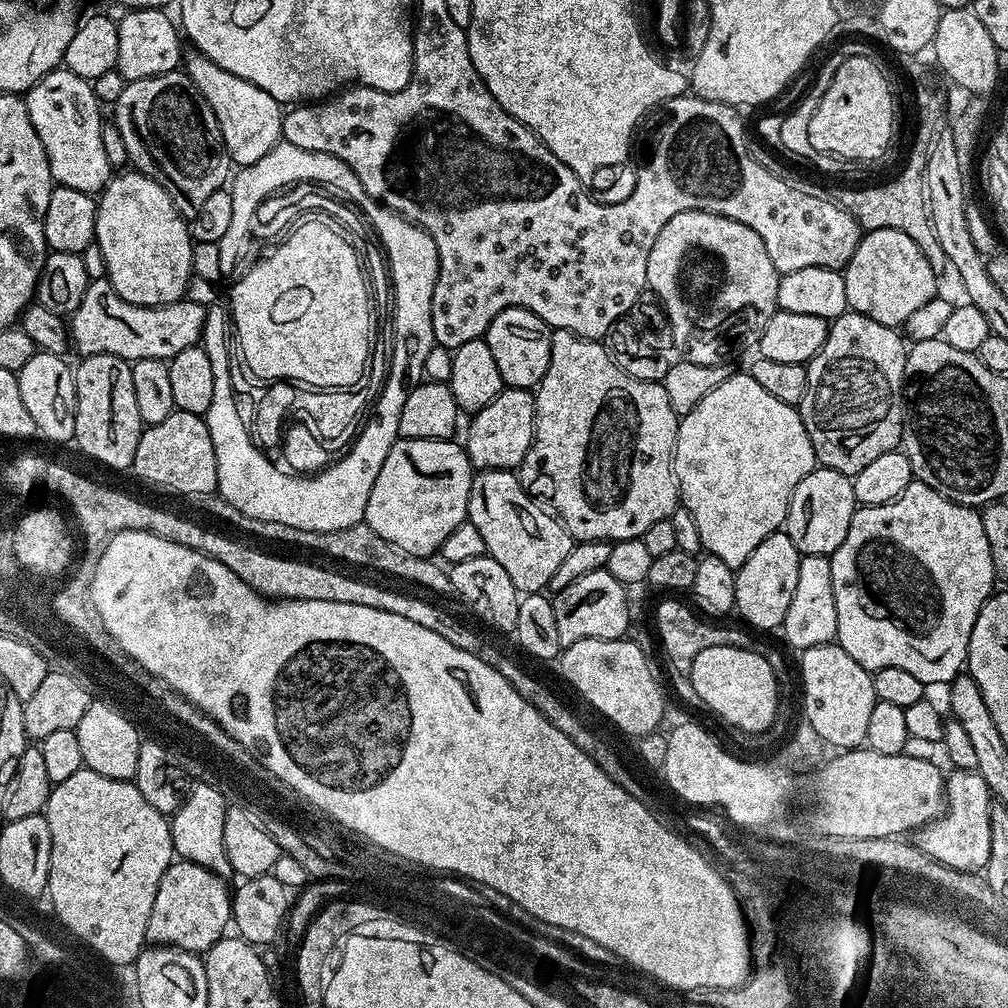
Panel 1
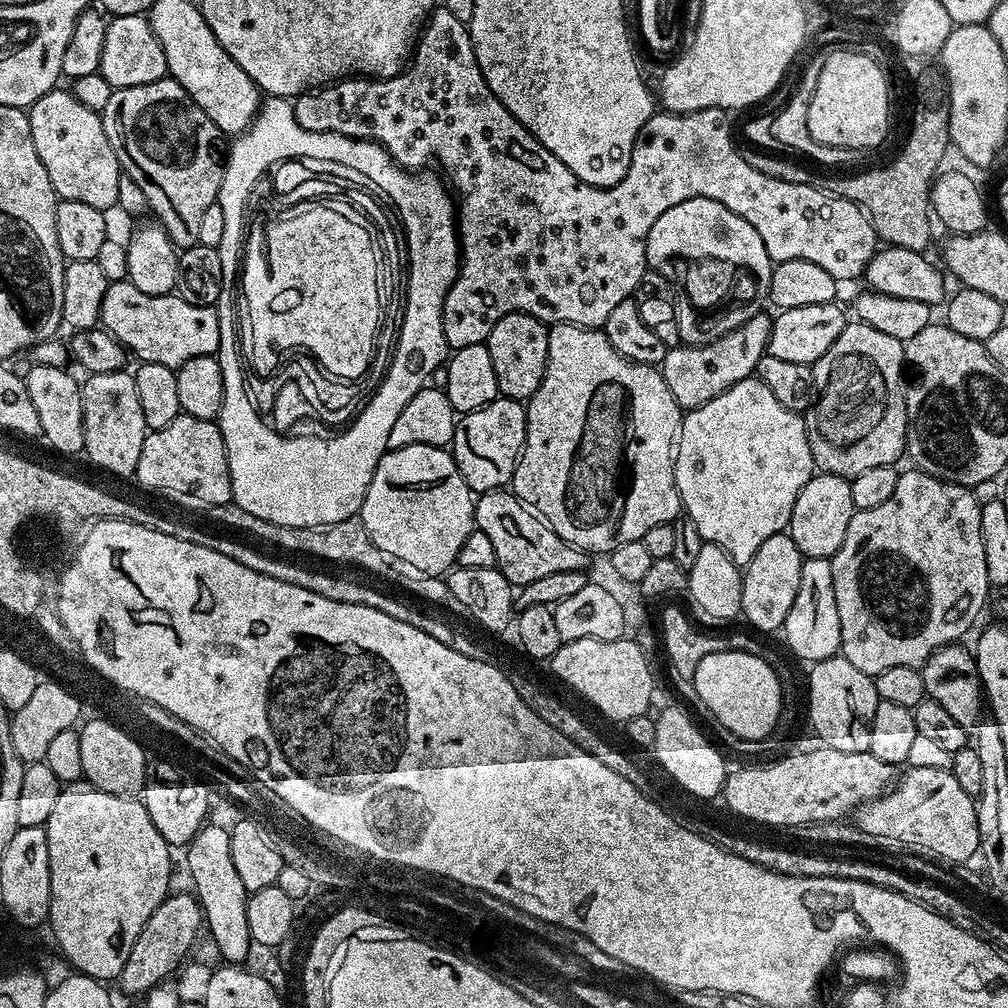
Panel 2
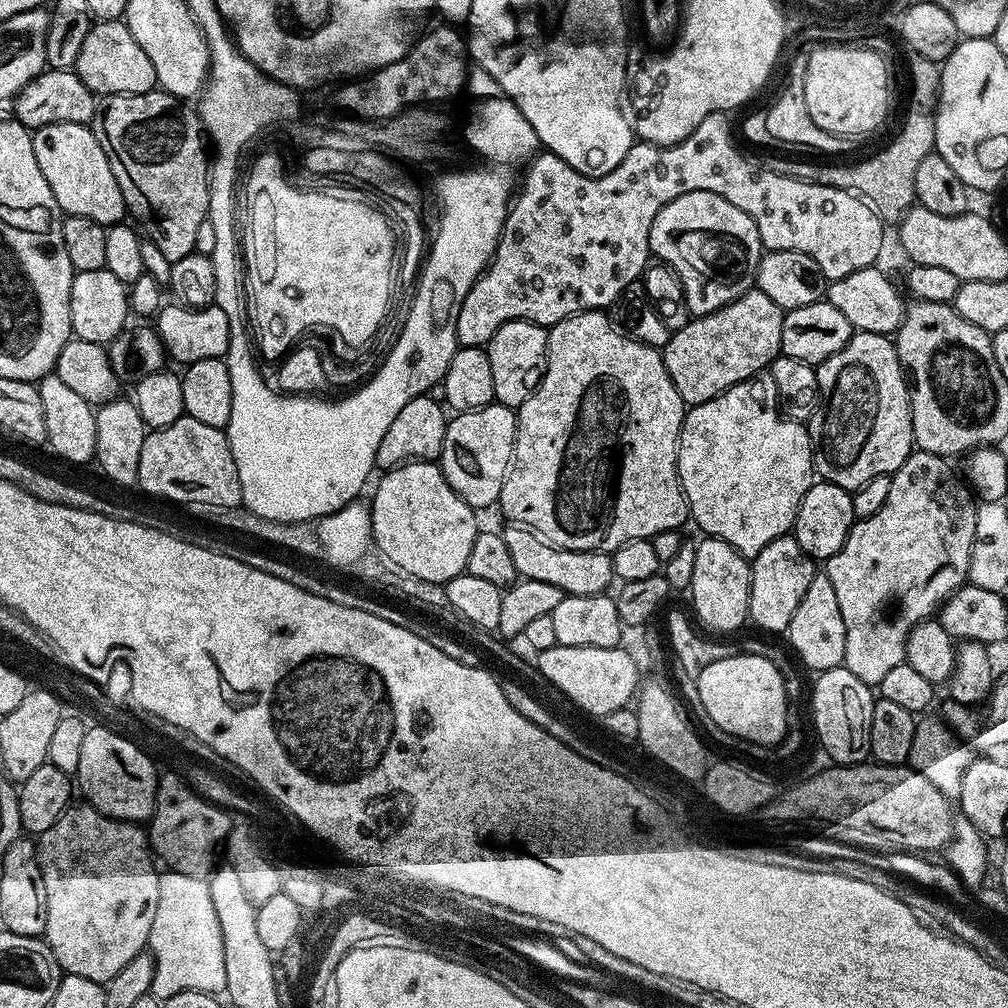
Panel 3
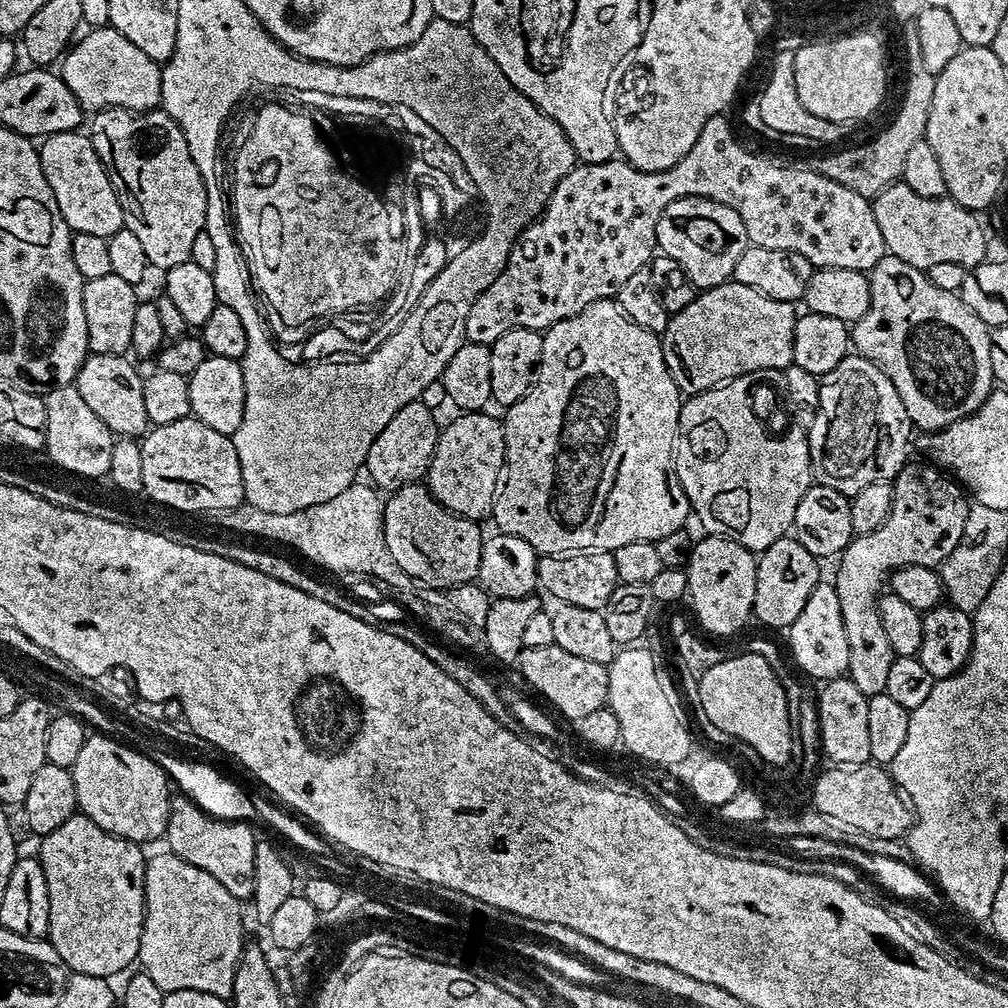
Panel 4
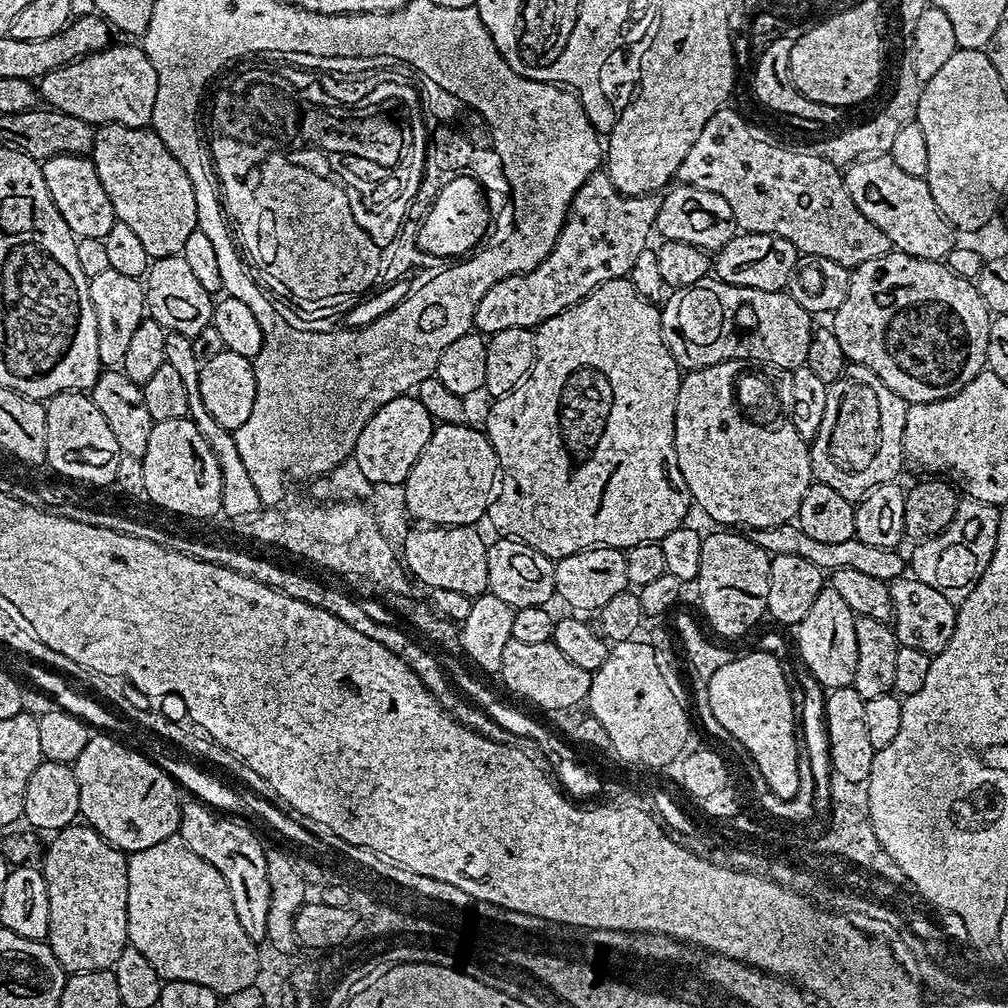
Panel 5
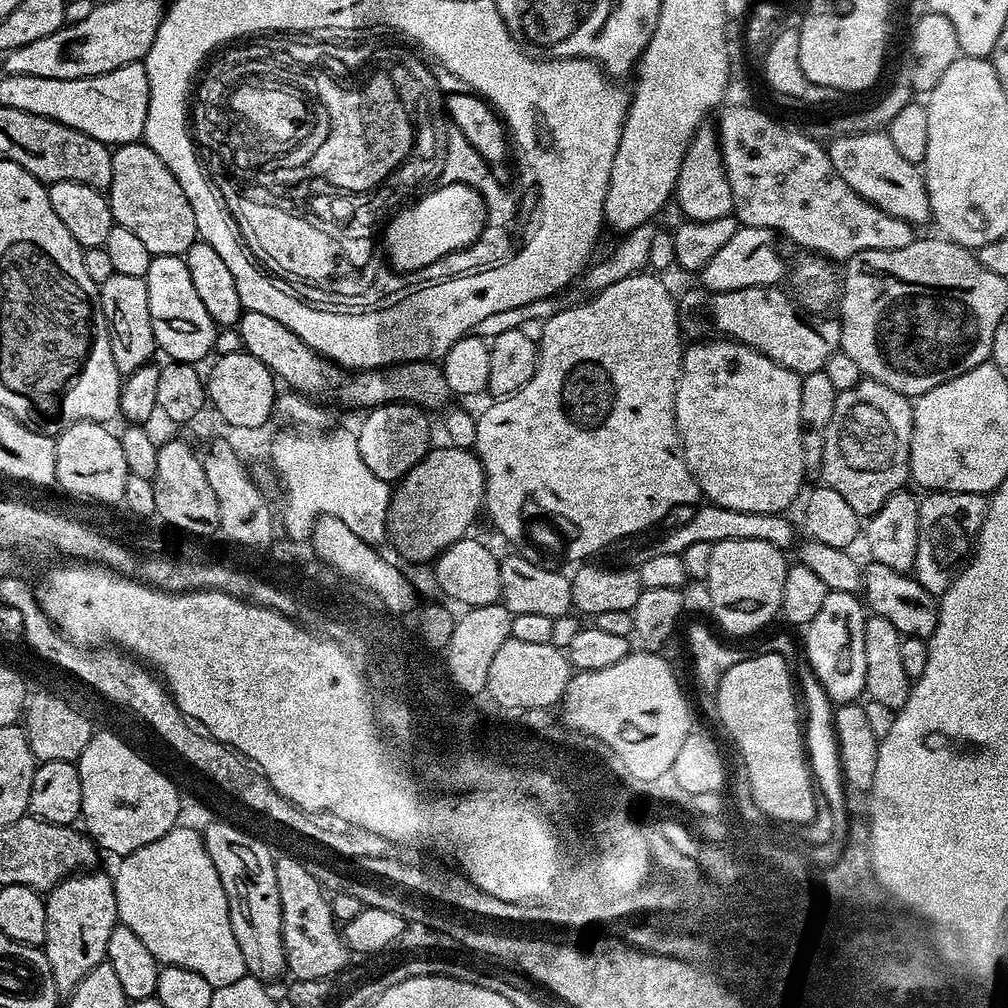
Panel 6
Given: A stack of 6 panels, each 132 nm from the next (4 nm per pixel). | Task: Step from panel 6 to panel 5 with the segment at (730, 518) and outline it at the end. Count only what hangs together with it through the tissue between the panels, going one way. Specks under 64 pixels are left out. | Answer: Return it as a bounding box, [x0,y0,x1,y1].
[746,522,906,582]

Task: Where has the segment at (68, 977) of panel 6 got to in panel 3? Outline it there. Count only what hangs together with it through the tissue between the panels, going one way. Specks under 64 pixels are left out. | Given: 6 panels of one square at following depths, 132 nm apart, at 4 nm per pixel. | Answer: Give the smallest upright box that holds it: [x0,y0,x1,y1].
[38,802,161,985]

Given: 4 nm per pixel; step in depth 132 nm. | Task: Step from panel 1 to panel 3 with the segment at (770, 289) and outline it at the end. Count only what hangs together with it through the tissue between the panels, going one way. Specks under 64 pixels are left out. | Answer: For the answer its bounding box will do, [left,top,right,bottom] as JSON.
[650,192,762,317]

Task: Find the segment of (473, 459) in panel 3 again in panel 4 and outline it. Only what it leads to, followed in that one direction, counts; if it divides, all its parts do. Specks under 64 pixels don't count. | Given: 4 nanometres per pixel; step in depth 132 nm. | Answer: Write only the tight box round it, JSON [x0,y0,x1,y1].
[426,410,504,522]

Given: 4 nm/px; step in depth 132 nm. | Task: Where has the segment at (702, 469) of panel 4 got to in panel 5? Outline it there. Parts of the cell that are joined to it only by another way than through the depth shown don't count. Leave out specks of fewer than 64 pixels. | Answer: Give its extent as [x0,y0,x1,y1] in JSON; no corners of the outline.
[674,360,814,530]

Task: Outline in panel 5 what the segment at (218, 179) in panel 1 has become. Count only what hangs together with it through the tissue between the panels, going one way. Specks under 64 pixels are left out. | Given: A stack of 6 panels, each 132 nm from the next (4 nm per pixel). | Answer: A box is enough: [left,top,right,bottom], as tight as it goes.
[90,124,197,260]

